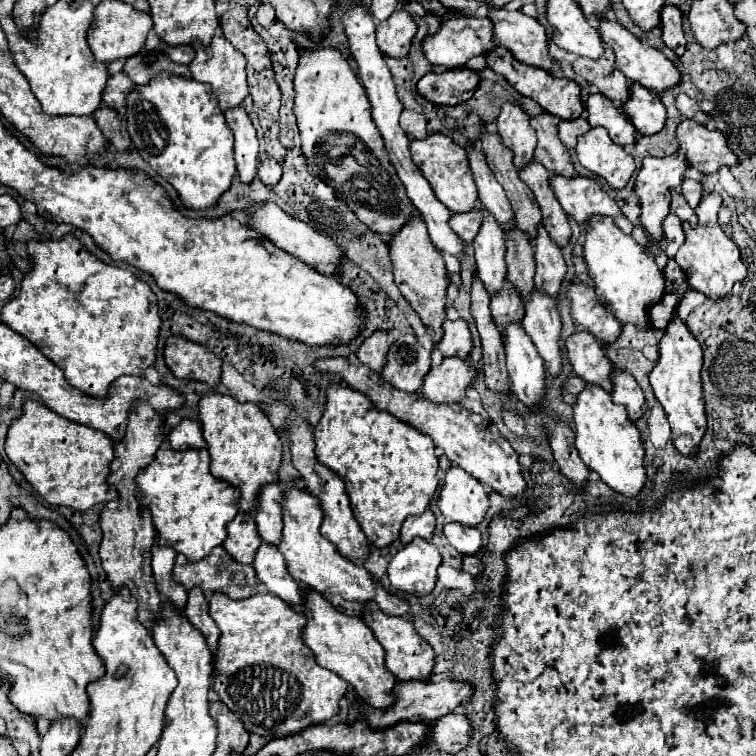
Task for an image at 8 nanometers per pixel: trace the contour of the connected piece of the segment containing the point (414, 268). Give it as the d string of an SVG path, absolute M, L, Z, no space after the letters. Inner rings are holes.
M415 213L411 215L411 221L403 225L399 233L391 235L389 241L389 255L393 261L393 273L395 273L395 283L399 285L403 297L413 305L413 309L421 315L423 323L433 327L433 343L441 339L441 323L445 321L445 289L449 285L445 263L441 257L441 251L435 249L431 243L423 219L419 219Z

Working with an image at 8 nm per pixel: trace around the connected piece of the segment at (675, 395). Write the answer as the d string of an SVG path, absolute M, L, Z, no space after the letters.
M675 315L671 319L671 325L667 325L663 337L659 339L659 359L651 371L651 387L655 391L657 401L663 405L667 413L673 431L673 445L683 455L695 453L707 427L703 395L701 395L701 377L699 377L701 365L703 365L703 351L699 341L693 337L687 325Z

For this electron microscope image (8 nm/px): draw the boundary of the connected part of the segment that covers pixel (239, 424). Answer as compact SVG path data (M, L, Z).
M217 391L205 393L199 401L199 421L195 419L183 419L177 427L173 427L167 435L171 449L201 449L205 447L211 453L211 473L223 481L229 481L231 485L239 487L241 491L241 511L253 511L255 509L255 497L265 483L277 481L277 469L281 465L281 439L271 425L265 411L261 411L253 403L239 403L231 395L223 395Z

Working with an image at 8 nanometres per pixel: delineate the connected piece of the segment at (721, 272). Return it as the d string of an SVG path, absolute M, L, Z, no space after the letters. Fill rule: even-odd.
M707 193L695 209L695 213L699 215L697 227L683 225L683 229L681 229L681 221L673 213L669 213L663 221L663 235L665 235L663 249L665 249L667 257L673 259L673 255L677 253L675 261L687 273L687 283L693 289L707 295L709 299L719 299L723 295L730 294L733 283L743 281L747 275L747 269L741 261L739 247L723 233L723 229L719 225L719 219L717 219L719 207L721 207L721 195L719 193ZM683 231L685 231L685 235L683 235Z

